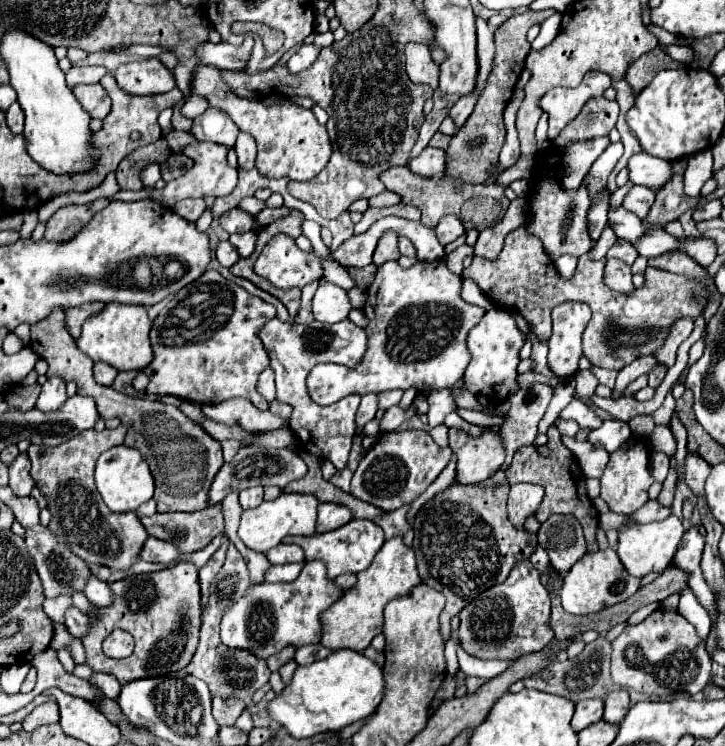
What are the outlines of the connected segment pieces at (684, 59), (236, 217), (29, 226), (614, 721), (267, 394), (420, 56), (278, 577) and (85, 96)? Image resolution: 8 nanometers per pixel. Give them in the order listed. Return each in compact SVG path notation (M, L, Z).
M667 45L665 47L667 49L667 53L675 59L675 61L681 61L681 63L691 63L693 59L695 59L695 53L691 51L691 47L687 47L687 45Z
M229 209L217 217L219 225L229 234L244 233L253 228L255 217L242 209Z
M37 209L24 212L24 222L19 231L21 239L28 239L38 224Z
M625 689L613 691L605 699L603 721L611 723L611 725L619 725L621 719L627 715L627 711L629 711L629 695L627 695L627 691Z
M267 367L257 381L257 391L261 397L265 397L267 401L275 399L275 373L271 371L271 367Z
M407 43L405 47L405 57L407 57L407 73L409 79L415 83L425 83L431 89L437 89L437 79L439 79L439 67L431 59L431 51L427 45L421 43Z
M291 563L291 565L273 565L271 571L267 571L267 581L293 581L299 577L303 563Z
M95 83L95 85L75 85L73 89L77 101L83 105L83 109L87 109L87 113L95 119L105 119L109 115L111 109L111 99L107 95L107 91Z

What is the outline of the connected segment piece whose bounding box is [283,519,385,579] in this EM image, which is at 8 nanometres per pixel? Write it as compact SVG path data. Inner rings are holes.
M351 519L347 525L335 531L319 533L311 537L285 537L283 543L299 545L305 551L305 561L315 561L315 559L323 561L327 567L327 577L335 579L337 575L343 575L343 573L359 573L367 569L375 553L383 547L385 539L383 539L383 529L377 523L369 519Z

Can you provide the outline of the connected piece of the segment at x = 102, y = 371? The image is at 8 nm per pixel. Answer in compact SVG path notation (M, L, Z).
M95 363L93 375L95 375L95 381L99 385L111 385L113 379L117 377L117 371L115 371L115 367L111 367L107 363Z

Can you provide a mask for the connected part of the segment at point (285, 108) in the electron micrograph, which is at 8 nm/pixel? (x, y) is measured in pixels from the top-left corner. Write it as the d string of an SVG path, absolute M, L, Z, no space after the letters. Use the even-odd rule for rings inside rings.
M199 65L195 67L191 79L191 95L201 95L209 101L211 107L219 107L227 111L233 123L255 137L257 141L257 161L261 173L289 177L295 181L309 181L315 177L331 157L331 141L327 129L317 123L315 115L309 109L301 109L291 101L281 101L277 105L267 105L265 101L253 99L237 99L229 87L225 87L219 69Z

